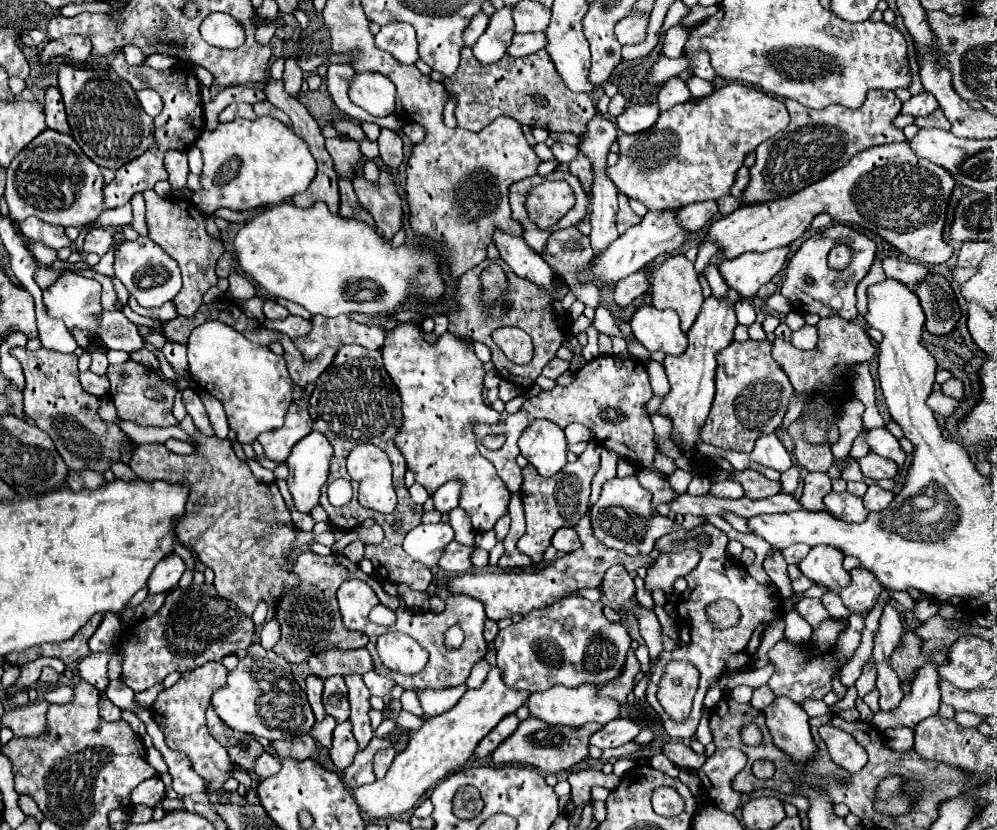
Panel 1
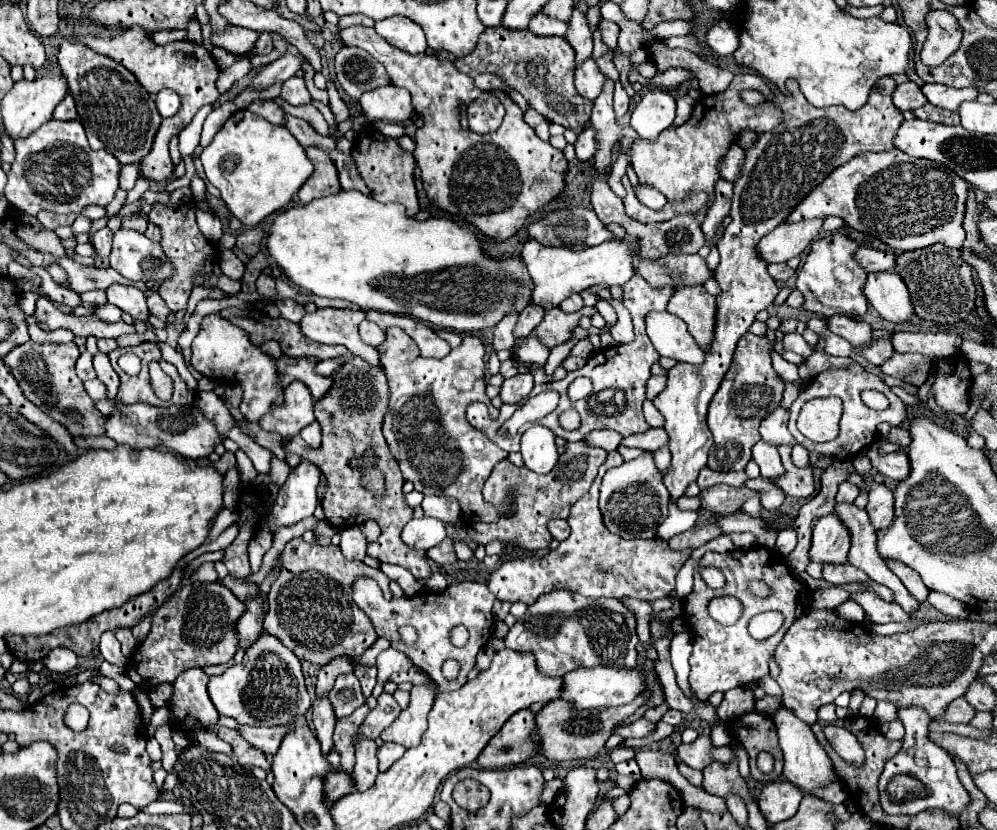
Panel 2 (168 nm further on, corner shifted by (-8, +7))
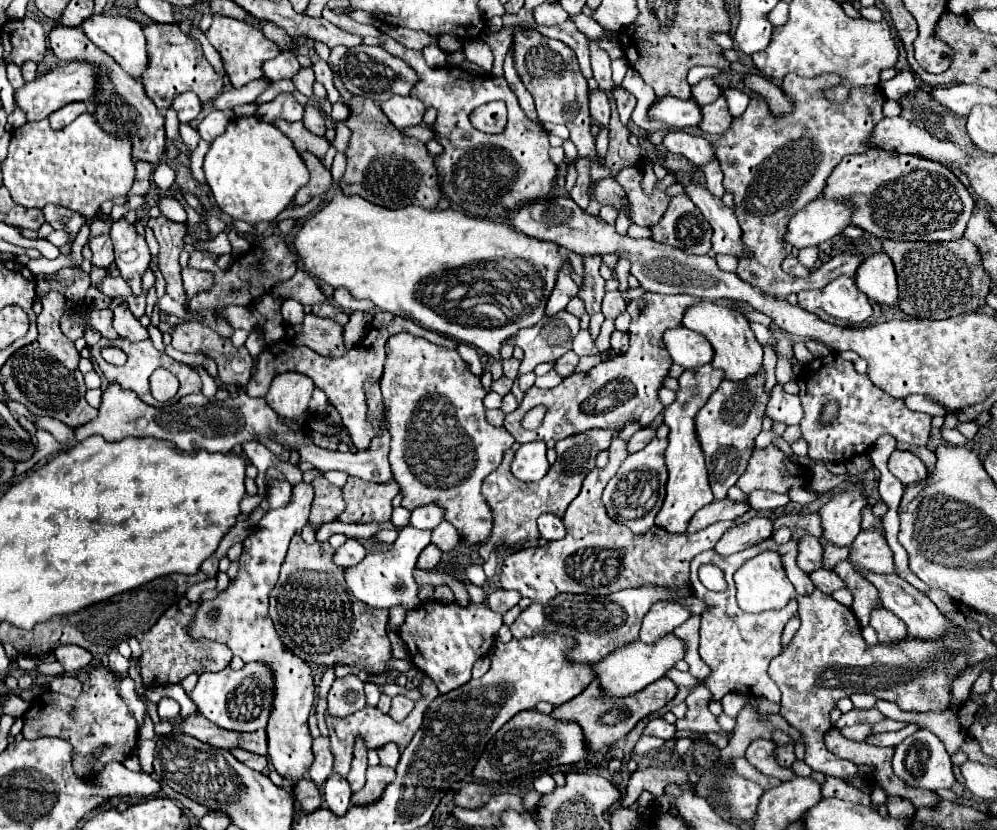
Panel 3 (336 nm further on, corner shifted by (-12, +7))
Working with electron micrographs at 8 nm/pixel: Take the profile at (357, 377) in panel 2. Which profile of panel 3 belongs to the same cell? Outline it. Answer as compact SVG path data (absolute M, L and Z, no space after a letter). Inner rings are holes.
M349 476L342 488L342 498L346 502L346 508L338 516L338 520L354 524L390 522L392 500L396 494L400 494L400 486L394 480L376 484Z

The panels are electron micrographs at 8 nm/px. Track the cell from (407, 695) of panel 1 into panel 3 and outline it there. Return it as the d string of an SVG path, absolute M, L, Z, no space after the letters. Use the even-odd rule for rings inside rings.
M398 694L398 696L394 696L392 698L392 708L390 708L390 716L394 718L394 720L404 720L412 710L414 710L414 700L412 698L408 698L408 696L404 696L404 694Z

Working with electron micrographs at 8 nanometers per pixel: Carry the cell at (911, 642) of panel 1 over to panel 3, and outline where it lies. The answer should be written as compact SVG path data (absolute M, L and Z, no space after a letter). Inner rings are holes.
M814 590L812 594L798 596L796 600L800 604L798 614L800 614L802 624L800 624L798 632L794 634L792 642L782 650L780 656L776 656L770 662L770 668L768 668L768 674L772 676L772 680L778 684L780 692L782 692L780 716L784 716L784 720L800 732L802 740L806 742L804 762L814 772L822 772L826 776L834 776L834 778L852 782L854 778L860 776L858 766L854 762L842 760L842 758L834 756L832 752L828 752L828 748L824 746L824 740L822 740L824 732L832 728L830 712L834 710L836 702L844 696L866 692L866 694L874 694L880 700L894 702L906 712L944 712L950 708L954 680L968 668L970 640L964 634L946 632L932 640L906 636L904 640L898 640L898 642L888 642L888 644L880 642L876 646L868 646L862 638L862 626L860 626L858 618L854 616L854 612L850 608L846 608L844 604L838 604L830 594Z

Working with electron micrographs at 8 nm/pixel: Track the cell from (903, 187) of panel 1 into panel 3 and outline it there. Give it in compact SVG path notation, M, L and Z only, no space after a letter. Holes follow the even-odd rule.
M872 150L860 156L846 156L832 172L822 192L826 200L848 202L852 208L850 224L862 228L864 232L880 240L908 240L908 242L944 242L960 240L964 236L966 224L974 210L974 200L968 188L958 180L958 176L940 162L932 162L920 156L904 156L892 150Z

